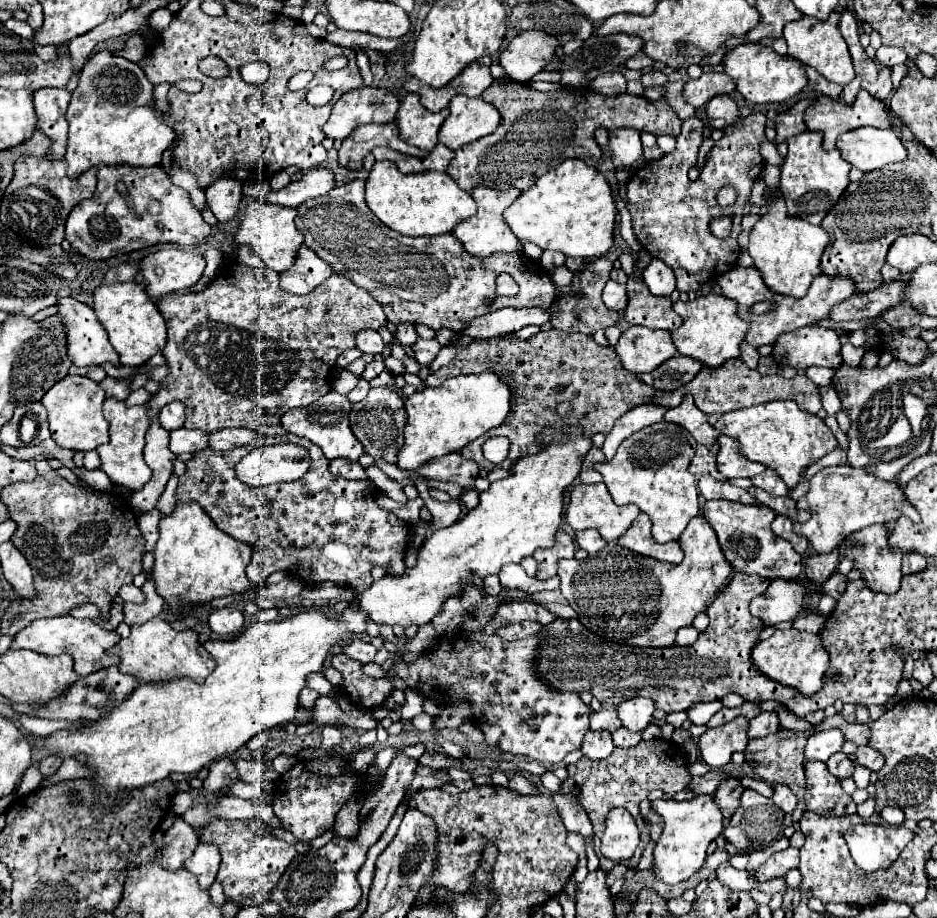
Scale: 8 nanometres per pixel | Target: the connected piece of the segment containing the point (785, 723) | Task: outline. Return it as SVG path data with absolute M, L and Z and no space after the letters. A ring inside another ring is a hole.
M777 707L775 711L779 713L779 725L785 727L785 729L793 729L793 731L811 731L813 729L813 725L809 721L799 719L791 711L787 711L785 707Z

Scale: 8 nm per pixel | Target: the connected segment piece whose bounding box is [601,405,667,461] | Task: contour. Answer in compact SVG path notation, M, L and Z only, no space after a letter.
M639 405L639 407L633 407L631 411L627 411L625 417L621 417L621 421L617 421L617 425L611 429L611 433L605 439L605 445L601 449L605 453L605 459L609 461L615 455L617 447L627 437L631 437L635 431L641 431L643 427L663 421L665 411L667 411L667 407L661 407L661 405Z

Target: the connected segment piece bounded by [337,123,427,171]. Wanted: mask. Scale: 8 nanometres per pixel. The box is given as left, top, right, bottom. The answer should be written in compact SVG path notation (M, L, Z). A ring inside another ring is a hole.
M395 123L393 125L361 125L361 129L353 129L353 133L343 141L337 161L343 169L357 171L363 167L363 157L367 153L371 153L371 149L377 145L387 145L395 151L415 155L415 157L427 155L427 151L421 151L421 149L401 141L397 135Z

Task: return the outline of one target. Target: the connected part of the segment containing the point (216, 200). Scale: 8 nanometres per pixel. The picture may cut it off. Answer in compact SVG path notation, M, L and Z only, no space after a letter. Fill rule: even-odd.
M221 179L207 189L207 205L219 223L227 223L237 215L241 197L241 181L237 179Z

